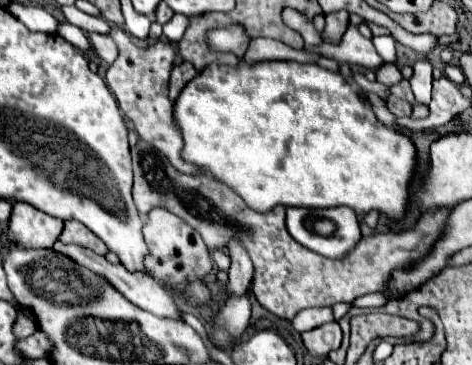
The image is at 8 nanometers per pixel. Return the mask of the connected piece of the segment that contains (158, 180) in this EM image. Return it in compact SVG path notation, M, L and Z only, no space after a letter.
M139 141L131 155L135 173L133 199L139 213L147 215L155 207L175 213L203 237L209 249L221 249L227 247L229 241L239 241L247 249L255 267L251 283L253 295L267 311L289 321L303 309L351 303L361 295L379 291L379 285L387 281L387 273L391 273L395 265L403 265L403 261L411 261L411 257L419 257L419 253L427 253L427 249L431 249L431 241L435 241L439 225L443 225L449 217L447 213L435 213L435 217L427 213L407 231L361 237L355 249L351 249L345 257L329 259L293 241L285 229L283 205L277 205L267 213L257 213L249 209L233 189L219 185L213 177L201 173L185 175L177 171L167 157L153 151L153 147L145 141Z

